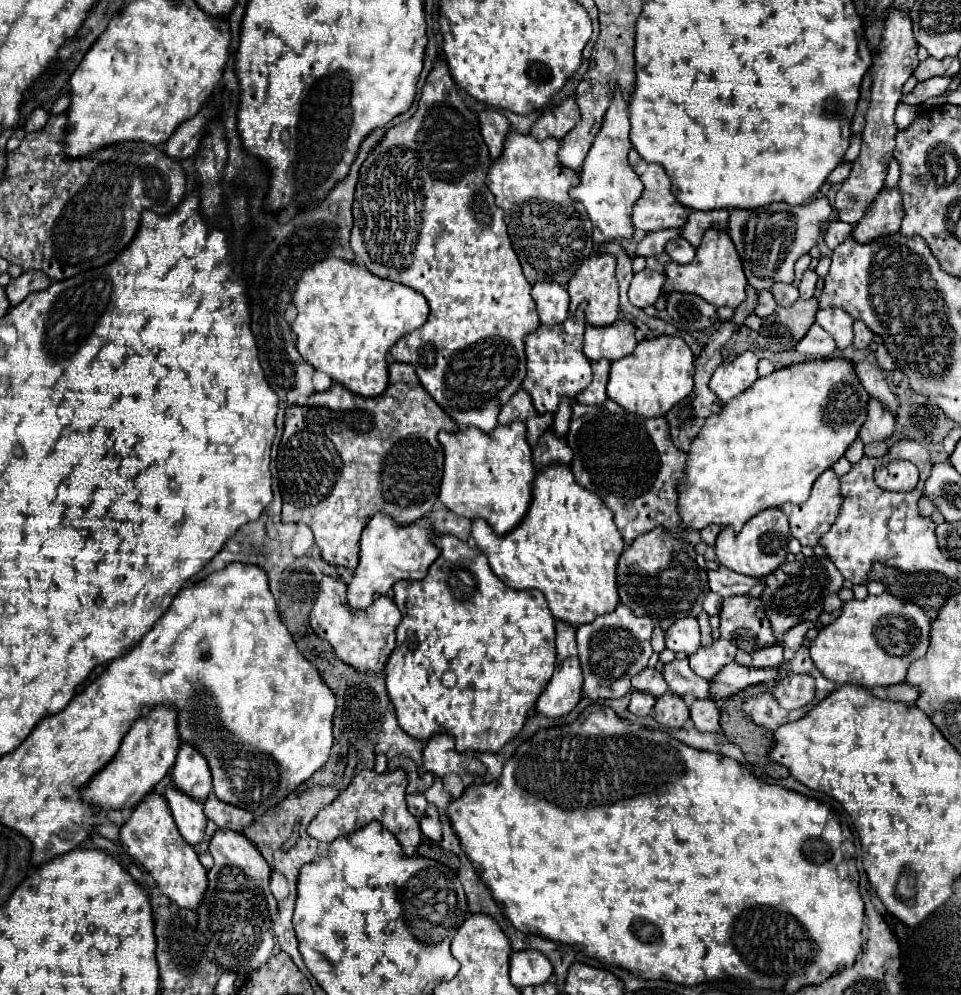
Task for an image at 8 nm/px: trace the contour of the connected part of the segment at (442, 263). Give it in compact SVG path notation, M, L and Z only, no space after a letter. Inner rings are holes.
M438 57L422 89L416 113L408 121L388 129L386 137L362 163L352 205L354 227L350 233L350 247L356 261L382 279L416 289L430 305L426 323L402 337L390 349L390 355L400 363L414 365L422 387L458 425L474 425L486 433L498 427L500 409L522 387L526 377L524 335L536 331L540 325L536 303L530 295L532 285L522 275L506 231L504 213L496 207L494 195L486 185L490 163L478 117L458 93L444 57Z

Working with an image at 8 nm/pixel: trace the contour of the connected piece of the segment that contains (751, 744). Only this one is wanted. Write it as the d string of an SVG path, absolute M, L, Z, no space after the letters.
M754 685L728 697L720 709L720 727L726 739L744 751L746 761L750 765L764 767L764 771L772 777L788 777L790 773L786 767L778 763L774 765L768 759L768 751L772 747L772 733L764 727L754 725L748 717L744 717L740 709L740 699L746 699L752 693L762 693L762 691L764 691L764 685Z

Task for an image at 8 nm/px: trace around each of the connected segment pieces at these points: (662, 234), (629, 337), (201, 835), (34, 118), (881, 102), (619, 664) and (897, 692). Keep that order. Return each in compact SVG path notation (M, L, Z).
M666 229L666 231L654 231L650 235L646 235L640 245L638 245L638 255L640 257L650 257L650 255L658 255L664 251L666 243L670 239L678 239L680 231L678 229Z
M618 319L610 327L600 327L600 329L588 325L584 335L584 355L590 361L598 361L604 357L608 361L622 359L630 355L636 347L634 333L636 327L626 319Z
M168 785L166 793L164 793L170 809L172 809L172 817L182 833L182 837L190 843L190 845L198 845L200 841L206 839L206 815L202 811L202 803L194 803L194 799L186 799L186 795L178 795L178 791L174 791L174 787Z
M36 107L32 111L32 115L26 119L24 123L24 129L26 131L36 131L36 129L42 129L46 125L46 119L48 119L48 113L42 109L42 107Z
M890 15L890 23L886 23L886 31L882 37L882 49L878 49L878 53L874 55L874 65L870 69L872 101L862 131L862 151L854 161L848 179L836 193L836 201L834 201L834 209L838 211L838 217L844 223L856 225L866 215L872 199L876 199L884 187L884 179L888 175L888 163L892 161L892 153L896 147L896 133L898 133L898 127L894 123L896 105L902 99L902 85L920 63L916 57L916 49L918 43L912 35L910 19L906 19L906 15Z
M618 603L618 607L612 613L600 615L594 619L594 623L588 623L586 627L576 629L576 643L578 643L578 657L584 671L584 697L596 701L596 699L620 699L626 693L632 691L630 679L638 675L642 669L646 669L646 663L650 659L652 635L654 623L648 617L636 617L626 605Z
M900 683L900 685L894 685L894 687L878 687L878 689L872 689L872 693L880 699L890 699L890 701L900 701L900 703L906 703L906 705L914 705L920 691L918 687L910 687L906 683Z

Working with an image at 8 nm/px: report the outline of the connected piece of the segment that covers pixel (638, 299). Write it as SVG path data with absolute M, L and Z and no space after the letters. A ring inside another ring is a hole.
M644 269L640 273L634 273L634 279L632 279L632 285L628 291L630 303L640 309L654 305L662 293L664 281L666 281L666 275L652 271L652 269Z

